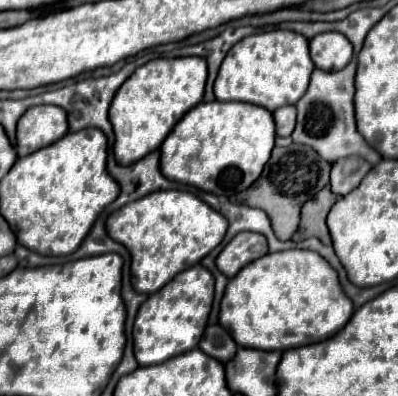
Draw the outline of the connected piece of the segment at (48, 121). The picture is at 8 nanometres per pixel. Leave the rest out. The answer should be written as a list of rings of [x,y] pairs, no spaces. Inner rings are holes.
[[[42,105],[28,109],[18,121],[18,157],[26,157],[42,147],[56,143],[70,131],[66,123],[66,111],[54,105]]]

